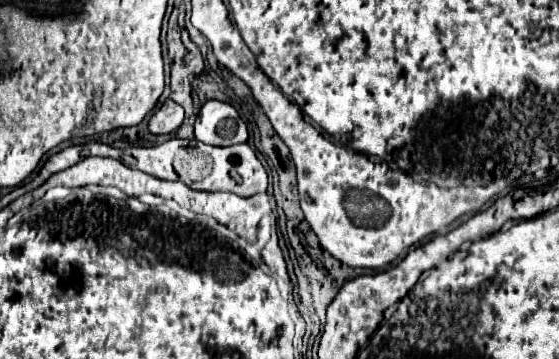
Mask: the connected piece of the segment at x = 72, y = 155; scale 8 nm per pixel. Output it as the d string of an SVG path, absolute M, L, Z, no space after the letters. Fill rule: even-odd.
M71 146L71 148L65 148L63 152L53 154L53 156L45 162L45 166L41 168L41 172L27 184L27 190L39 188L43 182L47 182L47 178L49 178L51 174L57 174L57 172L61 172L61 170L65 170L65 168L69 168L69 166L81 162L87 154L89 154L87 146Z

